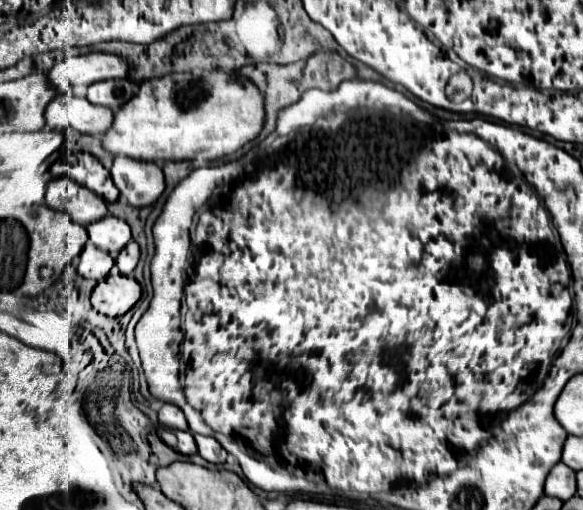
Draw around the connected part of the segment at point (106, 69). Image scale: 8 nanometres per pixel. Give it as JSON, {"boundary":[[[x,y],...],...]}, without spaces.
{"boundary":[[[89,53],[89,55],[69,55],[65,61],[57,63],[49,73],[49,85],[61,95],[67,93],[67,87],[87,87],[95,81],[105,81],[105,79],[115,79],[115,77],[127,77],[127,65],[121,57],[109,55],[109,53]]]}

